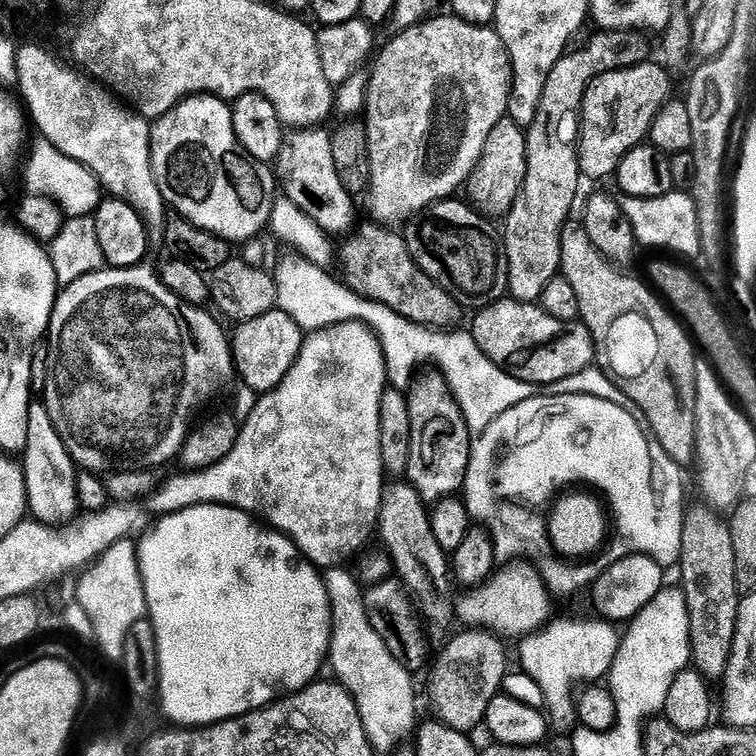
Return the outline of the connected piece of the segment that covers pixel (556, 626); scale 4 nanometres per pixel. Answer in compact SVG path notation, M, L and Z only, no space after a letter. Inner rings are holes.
M562 618L554 623L547 625L548 630L538 630L529 633L521 639L520 662L525 675L532 677L536 683L540 680L566 680L569 683L577 683L578 680L588 680L584 682L598 682L602 677L609 675L609 670L615 660L620 643L620 634L609 621L602 618L596 620L572 620Z

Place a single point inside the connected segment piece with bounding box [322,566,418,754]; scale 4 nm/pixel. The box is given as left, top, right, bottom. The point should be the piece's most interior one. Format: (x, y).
(381, 685)

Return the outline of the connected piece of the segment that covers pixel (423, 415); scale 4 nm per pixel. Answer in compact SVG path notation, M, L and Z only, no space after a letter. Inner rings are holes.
M435 375L420 376L417 380L415 377L406 392L412 427L406 480L428 506L447 496L457 495L461 491L459 488L465 487L472 453L472 439L468 434L468 424L464 421L460 404L443 375Z

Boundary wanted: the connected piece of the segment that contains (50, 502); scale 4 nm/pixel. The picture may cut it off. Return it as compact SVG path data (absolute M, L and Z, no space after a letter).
M44 406L36 407L29 407L28 410L28 445L22 453L28 508L39 523L59 526L71 521L78 512L76 497L78 467L72 460L47 409Z

